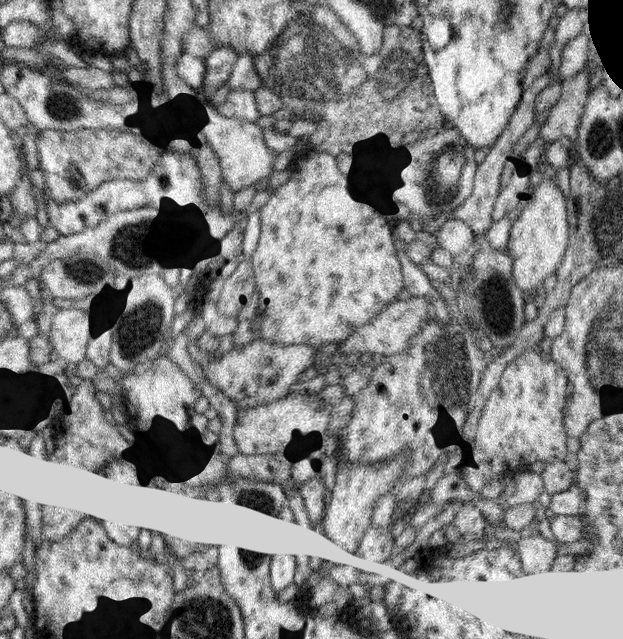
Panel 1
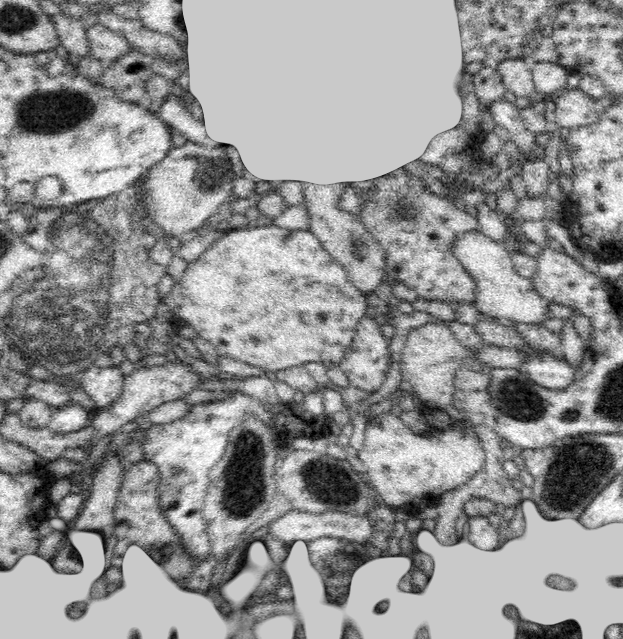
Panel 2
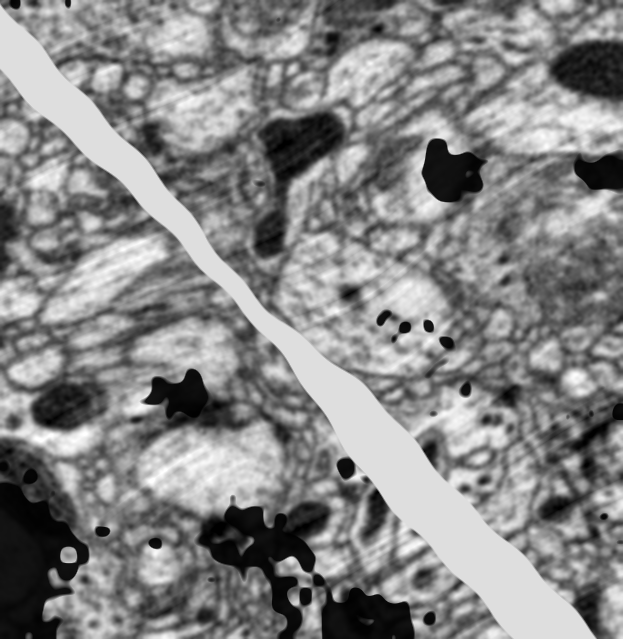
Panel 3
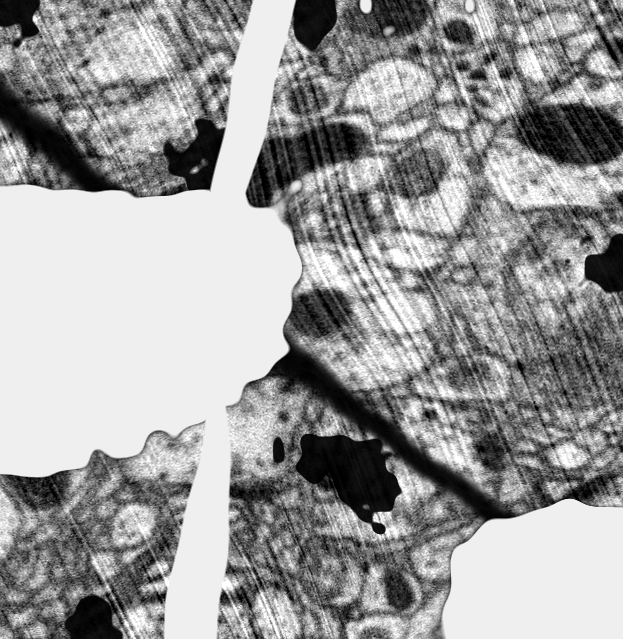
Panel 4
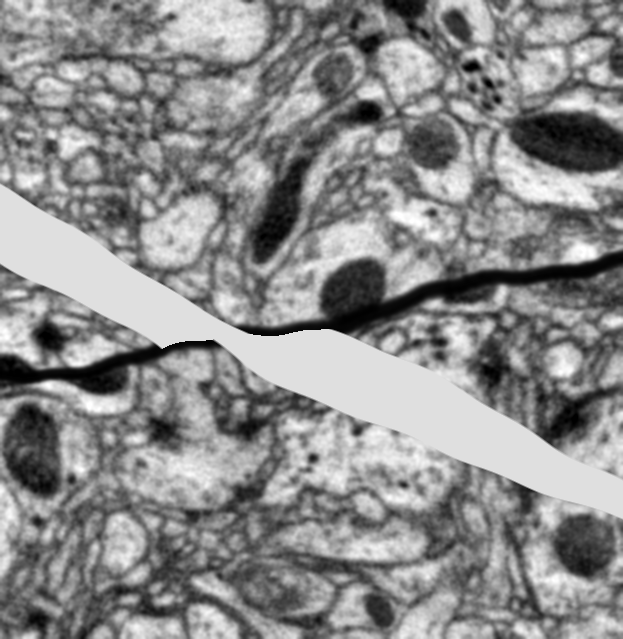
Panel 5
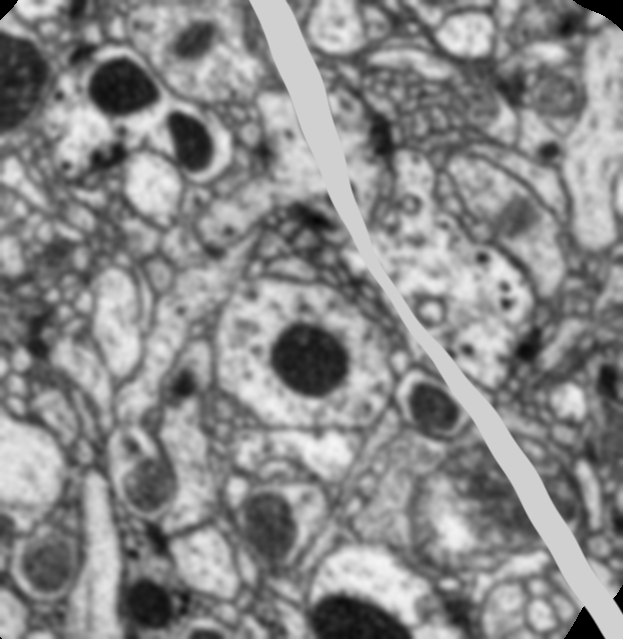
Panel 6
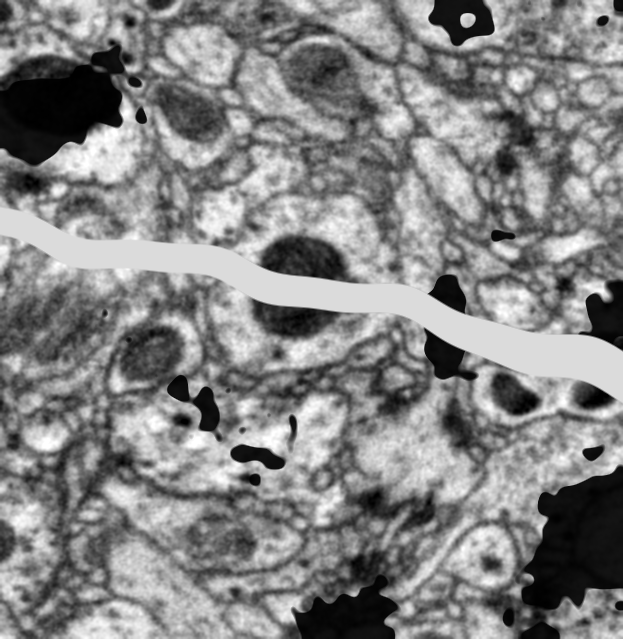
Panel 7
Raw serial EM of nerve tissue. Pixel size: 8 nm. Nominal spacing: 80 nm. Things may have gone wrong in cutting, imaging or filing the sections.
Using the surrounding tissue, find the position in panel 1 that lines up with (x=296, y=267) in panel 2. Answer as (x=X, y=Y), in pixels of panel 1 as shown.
(x=365, y=281)

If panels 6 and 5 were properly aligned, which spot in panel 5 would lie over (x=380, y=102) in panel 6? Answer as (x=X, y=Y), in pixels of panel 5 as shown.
(x=199, y=520)

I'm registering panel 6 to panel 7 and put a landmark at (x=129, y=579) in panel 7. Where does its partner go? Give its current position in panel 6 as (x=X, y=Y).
(x=604, y=236)

